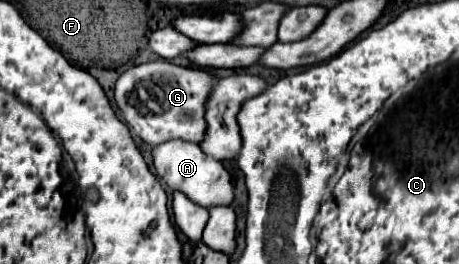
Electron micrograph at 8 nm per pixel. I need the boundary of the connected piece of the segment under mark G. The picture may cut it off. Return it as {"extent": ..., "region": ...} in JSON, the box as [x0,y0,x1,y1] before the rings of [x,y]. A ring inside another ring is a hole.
{"extent":[114,60,216,148],"region":[[[156,60],[126,70],[116,82],[114,100],[122,110],[126,124],[134,128],[134,134],[152,148],[174,138],[200,144],[208,126],[204,118],[206,102],[214,84],[216,76],[202,68],[176,66],[168,60]]]}

